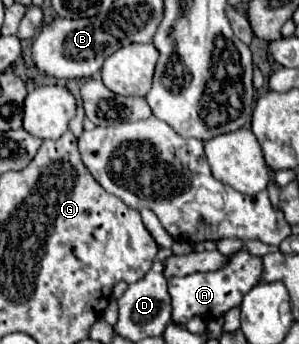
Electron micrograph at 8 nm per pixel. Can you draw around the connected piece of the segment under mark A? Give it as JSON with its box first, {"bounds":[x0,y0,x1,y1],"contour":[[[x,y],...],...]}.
{"bounds":[169,249,263,325],"contour":[[[241,249],[241,251],[233,253],[229,263],[225,263],[217,271],[191,273],[185,277],[169,279],[169,293],[173,299],[173,321],[179,325],[185,325],[191,317],[203,317],[205,321],[211,321],[215,317],[225,315],[231,307],[241,305],[243,295],[259,283],[261,273],[263,273],[261,257],[253,257]]]}

